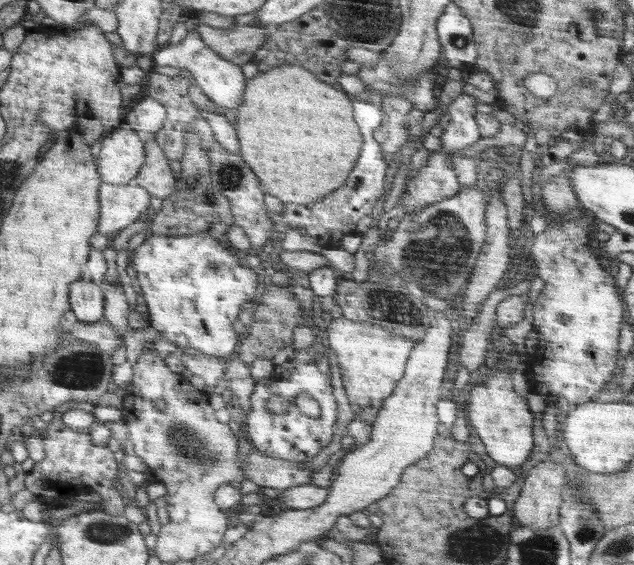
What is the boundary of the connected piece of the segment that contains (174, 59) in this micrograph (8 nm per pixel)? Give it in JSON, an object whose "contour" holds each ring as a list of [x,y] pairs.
{"contour":[[[196,29],[189,30],[187,37],[182,42],[176,45],[169,44],[160,47],[154,59],[156,67],[171,66],[188,69],[197,85],[203,90],[203,93],[218,105],[229,109],[243,105],[247,79],[241,72],[241,66],[227,61],[216,51],[213,51]]]}

